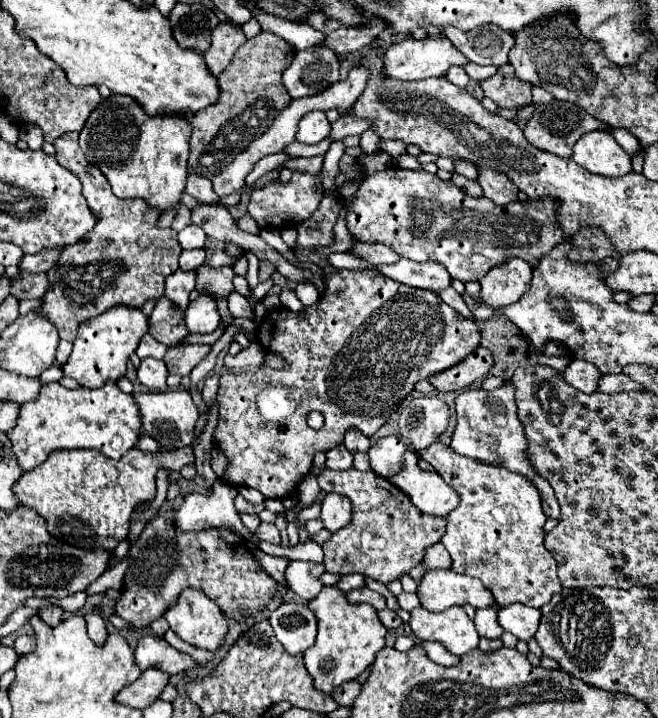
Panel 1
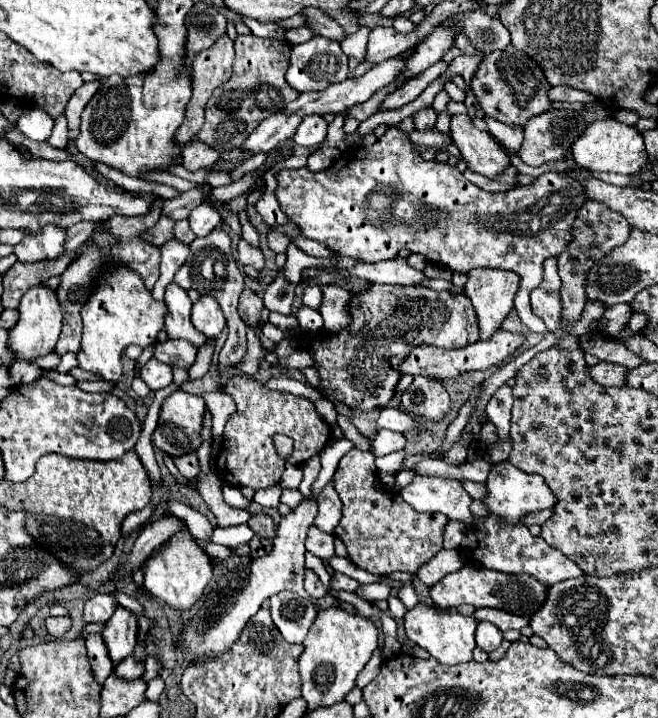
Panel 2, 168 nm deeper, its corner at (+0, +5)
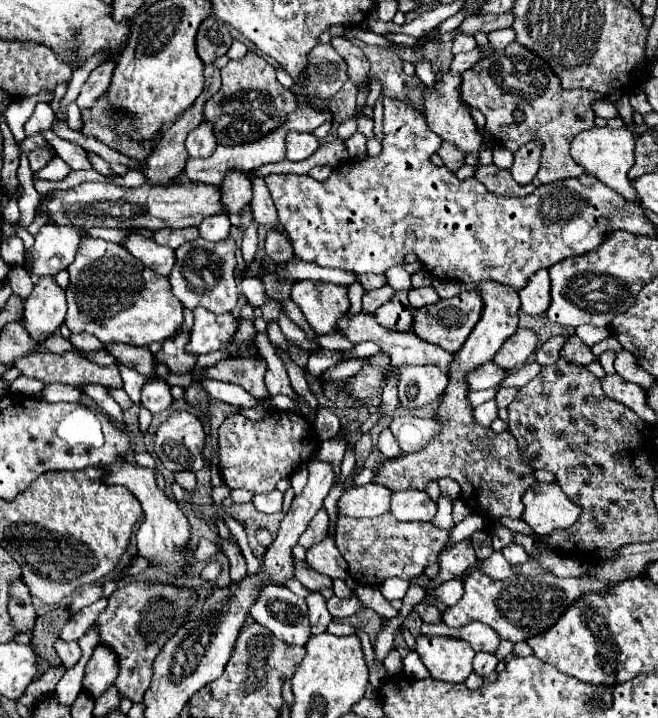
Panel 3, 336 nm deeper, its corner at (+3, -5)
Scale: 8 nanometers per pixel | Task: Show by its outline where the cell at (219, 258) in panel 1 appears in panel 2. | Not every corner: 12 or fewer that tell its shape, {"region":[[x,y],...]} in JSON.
{"region":[[247,241],[237,245],[237,261],[263,269],[263,253]]}

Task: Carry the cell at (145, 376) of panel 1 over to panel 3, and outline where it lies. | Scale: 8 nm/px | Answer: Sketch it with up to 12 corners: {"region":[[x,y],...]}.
{"region":[[150,379],[140,405],[154,415],[172,405],[170,387]]}

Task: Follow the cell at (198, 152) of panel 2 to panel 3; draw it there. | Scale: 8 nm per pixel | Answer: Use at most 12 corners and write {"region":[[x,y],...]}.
{"region":[[202,121],[186,139],[190,157],[216,149],[214,127]]}

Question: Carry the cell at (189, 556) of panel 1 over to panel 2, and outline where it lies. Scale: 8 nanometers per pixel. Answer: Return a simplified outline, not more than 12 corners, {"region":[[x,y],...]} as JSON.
{"region":[[119,605],[101,633],[111,661],[133,653],[139,623]]}

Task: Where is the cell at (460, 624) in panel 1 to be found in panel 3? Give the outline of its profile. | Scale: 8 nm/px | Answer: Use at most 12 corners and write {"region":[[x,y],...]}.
{"region":[[418,637],[432,679],[464,683],[476,655],[468,643]]}

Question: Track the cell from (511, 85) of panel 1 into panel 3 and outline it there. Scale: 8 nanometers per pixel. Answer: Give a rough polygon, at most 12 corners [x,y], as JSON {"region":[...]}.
{"region":[[514,41],[462,73],[462,97],[512,153],[542,143],[540,183],[584,173],[592,89],[562,89]]}

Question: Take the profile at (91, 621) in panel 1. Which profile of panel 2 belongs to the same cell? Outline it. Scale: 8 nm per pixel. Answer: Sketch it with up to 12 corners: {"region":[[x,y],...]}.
{"region":[[87,635],[87,657],[93,675],[103,683],[113,673],[101,635]]}

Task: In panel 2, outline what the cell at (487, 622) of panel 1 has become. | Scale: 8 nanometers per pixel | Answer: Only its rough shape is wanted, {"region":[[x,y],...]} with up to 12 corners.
{"region":[[489,621],[477,623],[477,647],[491,653],[503,631]]}

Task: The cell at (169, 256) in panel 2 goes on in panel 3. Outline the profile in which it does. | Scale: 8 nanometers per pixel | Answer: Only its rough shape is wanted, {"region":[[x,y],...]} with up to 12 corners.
{"region":[[142,235],[124,247],[152,271],[168,277],[176,255]]}

